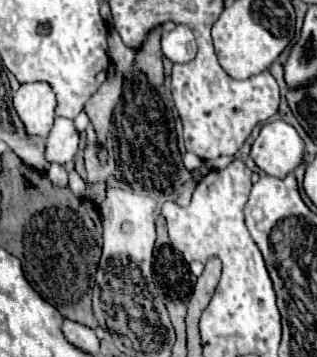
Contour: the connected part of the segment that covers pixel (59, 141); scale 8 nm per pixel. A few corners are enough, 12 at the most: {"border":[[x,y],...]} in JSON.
{"border":[[55,117],[45,159],[67,165],[79,145],[71,119]]}

